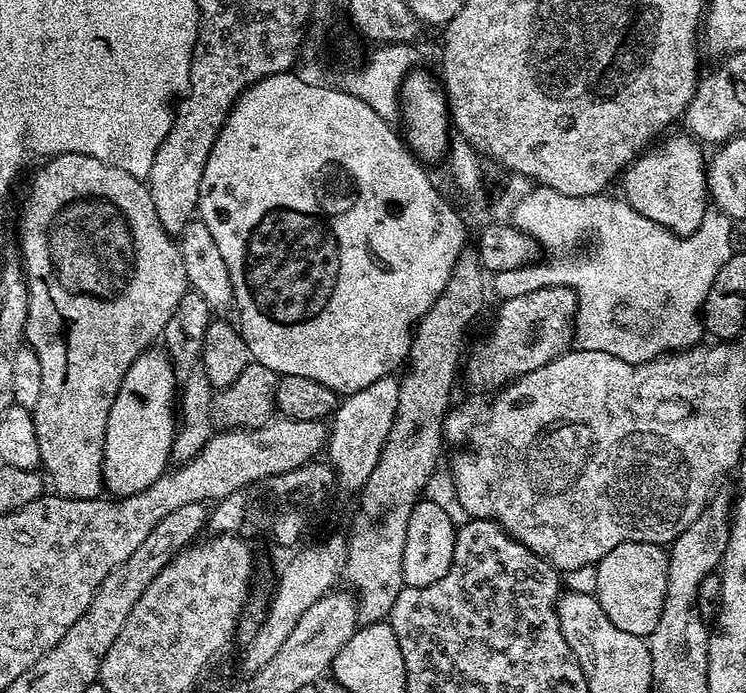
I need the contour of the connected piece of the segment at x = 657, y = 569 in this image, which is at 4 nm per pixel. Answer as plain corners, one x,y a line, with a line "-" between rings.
622,542
622,546
614,546
595,567
595,598
602,610
606,610
606,618
610,618
618,630
626,630
626,634
651,636
654,626
658,626
658,618
662,618
662,602
666,602
667,551
658,544

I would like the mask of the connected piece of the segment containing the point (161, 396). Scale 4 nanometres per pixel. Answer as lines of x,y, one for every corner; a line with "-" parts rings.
153,346
138,358
134,358
130,370
126,370
126,378
122,378
122,386
114,398
114,406
110,406
110,418
106,418
106,442
104,443
104,486
113,497
123,498
138,494
142,490
146,490
154,482
158,482
158,478
163,472
169,471
170,461
172,460
172,443
176,437
176,429
178,427
178,376
176,380
175,371
177,372
177,369
174,367
172,358
167,351
163,347

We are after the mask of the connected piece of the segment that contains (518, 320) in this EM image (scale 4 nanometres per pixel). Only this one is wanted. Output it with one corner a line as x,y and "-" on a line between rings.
546,286
542,290
530,290
530,294
522,294
518,298
510,298
509,300
500,300
498,306
500,309
496,312
496,317
492,320
492,329
488,332
488,337
473,350
472,354
467,355
466,368
468,364
468,384
472,388
493,388
502,386
507,382
516,379
517,376
525,376
527,372
538,370
538,366
546,366
552,360
557,360
563,352
569,351
574,344
574,329
576,326
576,292
572,288
566,286

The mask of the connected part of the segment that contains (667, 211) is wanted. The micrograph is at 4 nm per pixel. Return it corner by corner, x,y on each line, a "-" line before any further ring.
687,134
672,136
669,140
663,140
661,139
655,146
649,147
624,169
622,173
622,181
624,180
622,196
634,211
650,218
650,222
658,222
658,226
670,230
675,236
689,236
694,234
694,230
698,230
698,226
702,224
704,213
710,208
706,152
704,156
703,150
705,151
705,149

